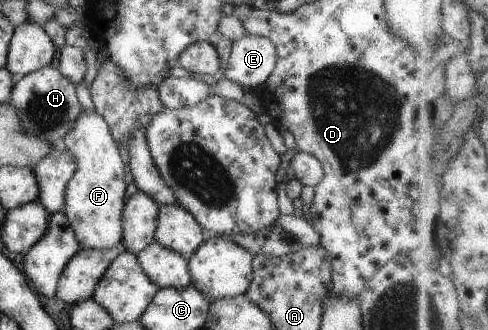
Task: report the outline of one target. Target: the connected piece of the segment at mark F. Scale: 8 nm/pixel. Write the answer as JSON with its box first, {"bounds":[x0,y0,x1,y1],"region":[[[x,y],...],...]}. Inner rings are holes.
{"bounds":[60,109,127,249],"region":[[[95,109],[83,110],[81,115],[76,117],[74,126],[64,135],[60,144],[73,152],[77,160],[76,170],[65,186],[65,201],[62,210],[66,213],[80,246],[88,249],[115,247],[122,241],[122,215],[126,202],[127,185],[124,181],[126,168],[124,168],[118,144],[112,136],[108,123]]]}

